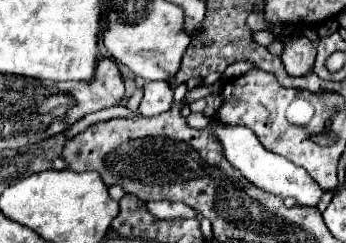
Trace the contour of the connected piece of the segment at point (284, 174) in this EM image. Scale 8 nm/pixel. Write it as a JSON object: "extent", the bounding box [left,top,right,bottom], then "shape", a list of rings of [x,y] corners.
{"extent":[208,124,322,208],"shape":[[[208,124],[208,128],[216,136],[216,140],[222,144],[222,152],[224,152],[226,160],[236,170],[240,170],[242,176],[246,180],[250,180],[254,186],[258,186],[258,188],[274,194],[274,196],[280,196],[280,198],[294,198],[296,204],[302,204],[302,206],[308,206],[308,208],[318,206],[318,202],[322,198],[322,188],[310,178],[310,174],[304,168],[292,164],[290,160],[268,152],[250,128],[246,128],[246,126],[226,126],[226,124]]]}

